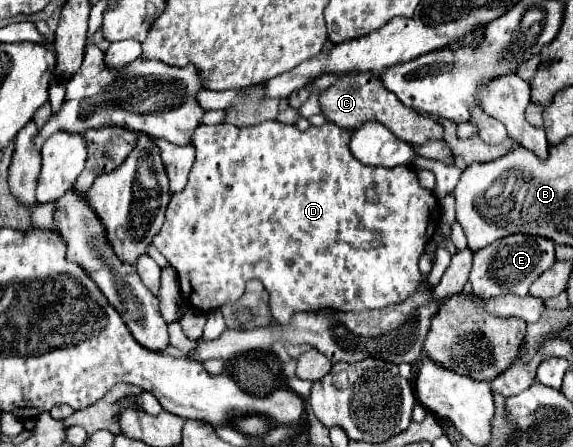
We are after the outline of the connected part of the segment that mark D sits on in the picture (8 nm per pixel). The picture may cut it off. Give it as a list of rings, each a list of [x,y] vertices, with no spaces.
[[[263,121],[253,127],[235,127],[229,123],[216,125],[199,125],[193,133],[193,145],[197,149],[195,165],[189,173],[187,187],[181,193],[175,193],[169,201],[169,207],[165,211],[165,223],[155,235],[153,245],[157,251],[171,263],[171,267],[179,275],[179,285],[183,293],[183,301],[193,307],[195,311],[215,311],[223,307],[225,303],[235,303],[243,291],[245,283],[249,279],[259,279],[265,289],[271,295],[271,313],[273,319],[279,323],[287,323],[293,311],[317,311],[323,307],[339,309],[339,311],[365,311],[365,309],[383,309],[393,303],[401,303],[407,299],[419,285],[421,273],[417,267],[419,257],[425,251],[425,245],[429,241],[427,235],[427,223],[429,223],[429,207],[431,207],[431,235],[437,229],[439,221],[439,205],[431,191],[423,189],[409,165],[399,167],[371,167],[363,165],[359,159],[353,157],[349,149],[351,131],[341,129],[335,123],[325,123],[321,127],[309,127],[307,131],[299,131],[295,125],[279,123],[279,121]]]

